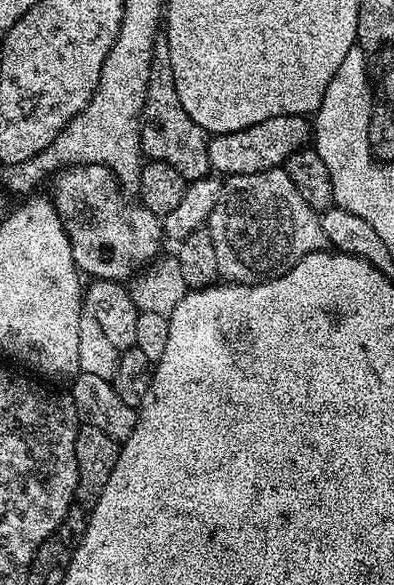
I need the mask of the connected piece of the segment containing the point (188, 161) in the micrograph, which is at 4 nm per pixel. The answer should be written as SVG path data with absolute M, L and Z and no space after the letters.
M158 36L154 41L152 63L148 67L148 91L144 95L142 108L142 126L140 127L143 154L151 161L168 163L168 167L176 167L180 175L184 175L187 183L211 176L208 147L210 137L184 111L184 103L180 103L180 95L176 95L176 75L172 75L170 48L165 36Z

